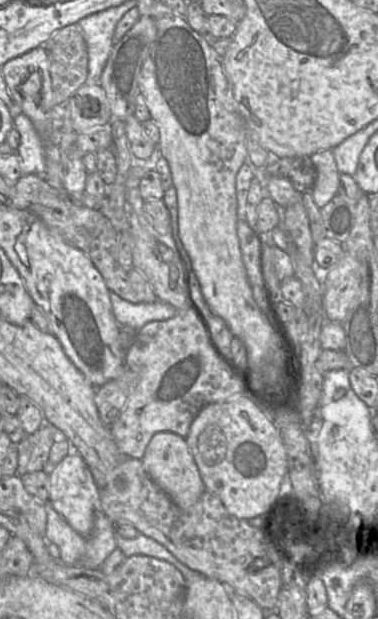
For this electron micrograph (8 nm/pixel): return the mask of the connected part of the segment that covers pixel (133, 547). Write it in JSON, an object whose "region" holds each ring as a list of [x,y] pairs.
{"region":[[[114,531],[116,545],[121,549],[125,557],[132,555],[145,555],[166,561],[175,566],[184,577],[185,581],[192,578],[198,578],[198,572],[191,570],[181,563],[171,552],[154,539],[143,534],[138,534],[133,539],[127,539]]]}

